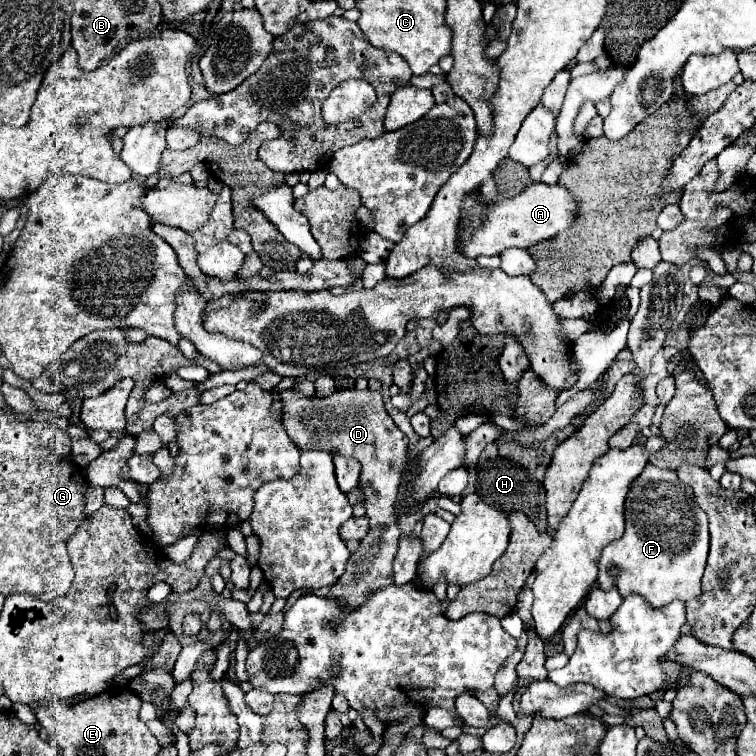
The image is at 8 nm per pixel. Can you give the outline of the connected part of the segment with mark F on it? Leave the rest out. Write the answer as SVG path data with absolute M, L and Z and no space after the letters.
M648 464L632 484L632 496L626 498L624 536L602 550L598 586L602 590L616 586L622 596L638 594L652 608L662 608L674 600L688 602L702 594L700 580L708 546L708 518L696 504L692 488L682 482L680 490L676 470L662 470Z

